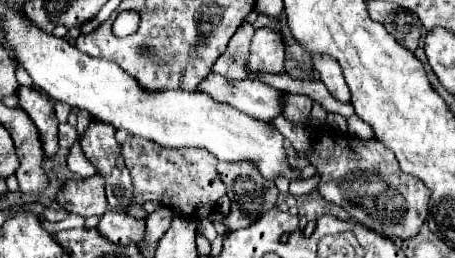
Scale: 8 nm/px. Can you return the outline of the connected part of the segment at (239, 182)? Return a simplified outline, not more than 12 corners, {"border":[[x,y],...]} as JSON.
{"border":[[219,162],[231,212],[217,220],[245,228],[275,206],[275,184],[251,162]]}

